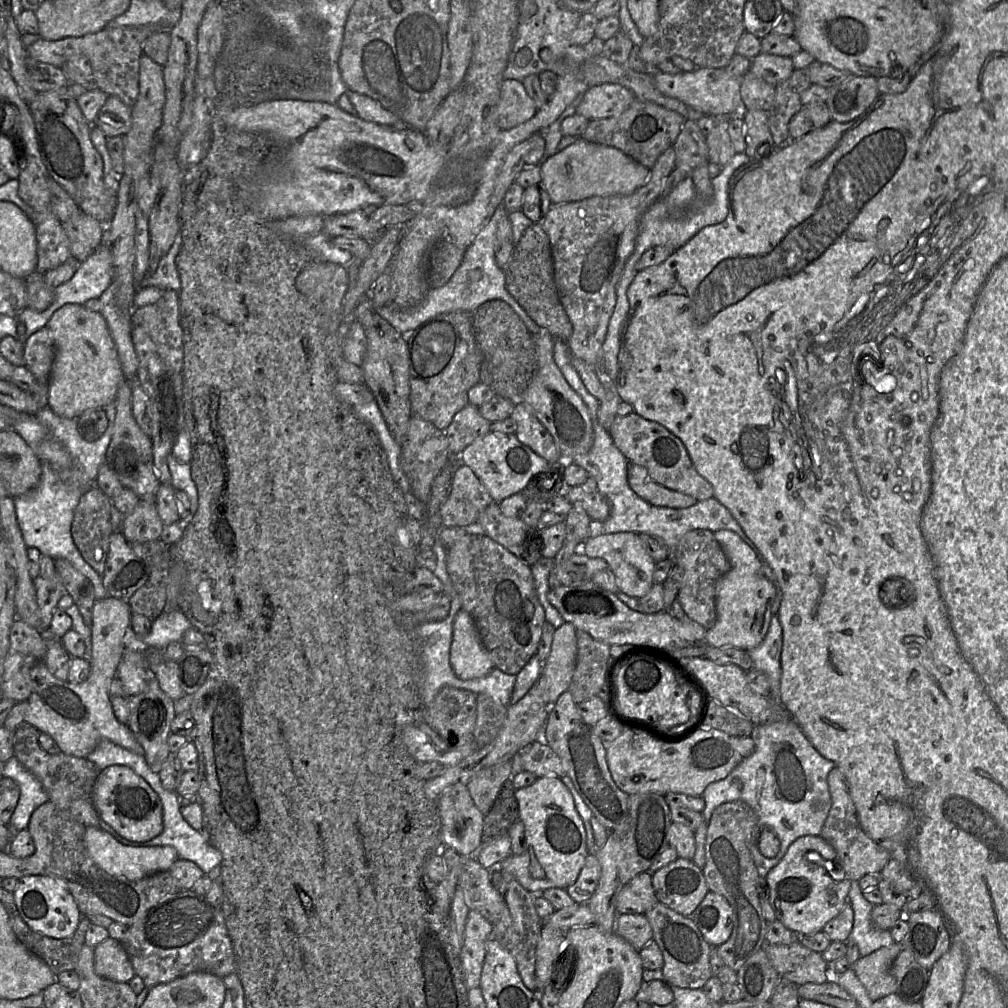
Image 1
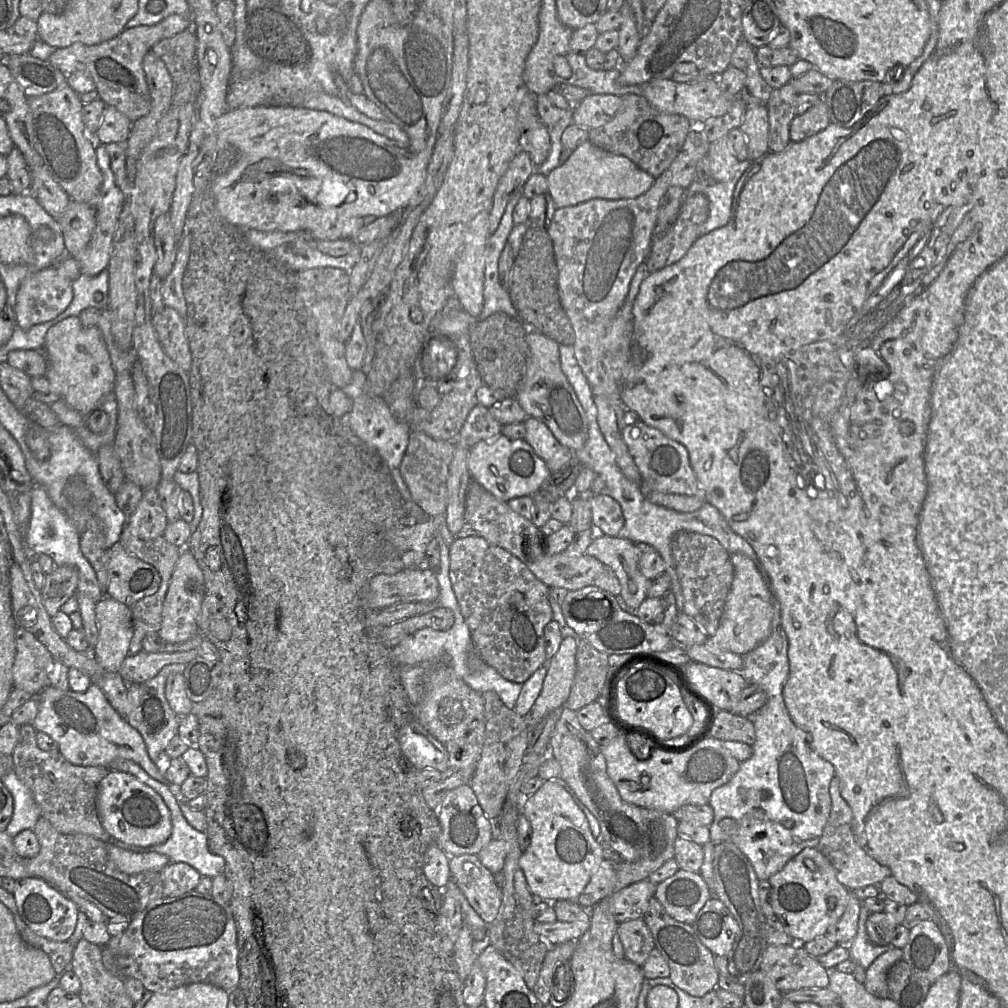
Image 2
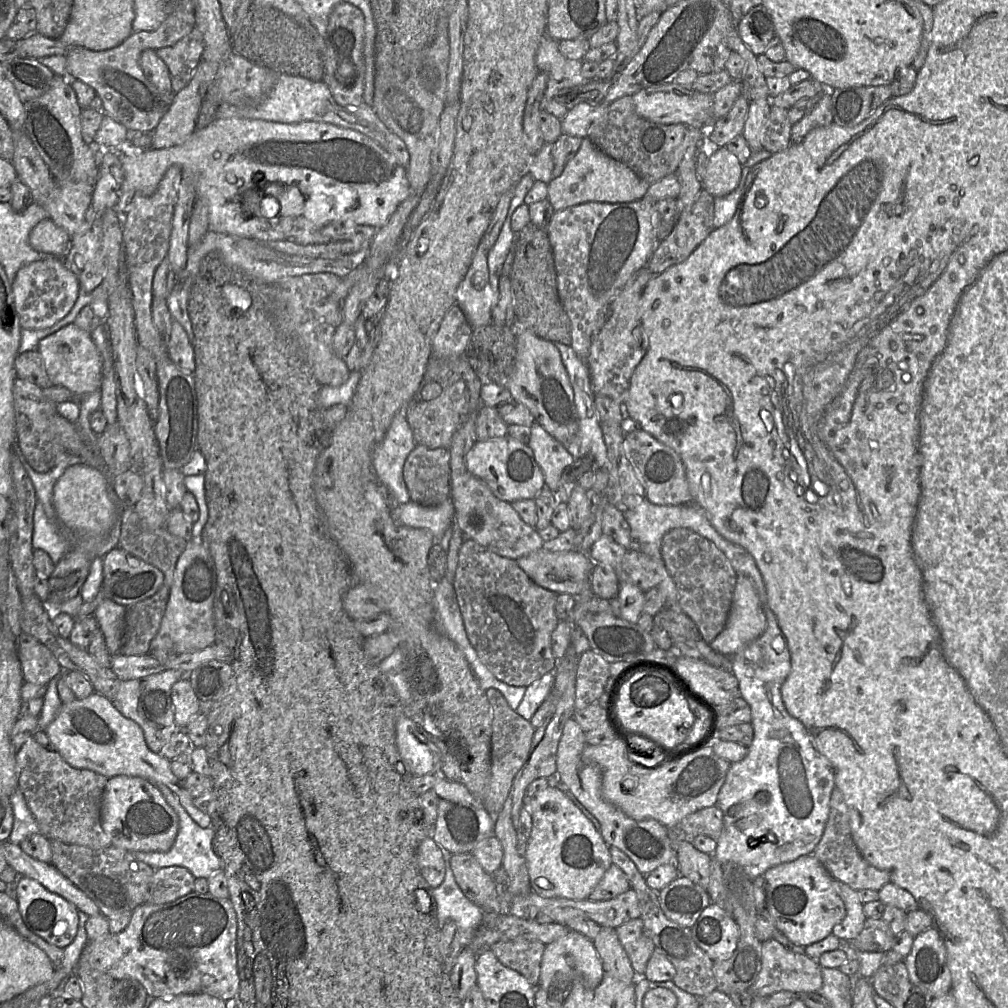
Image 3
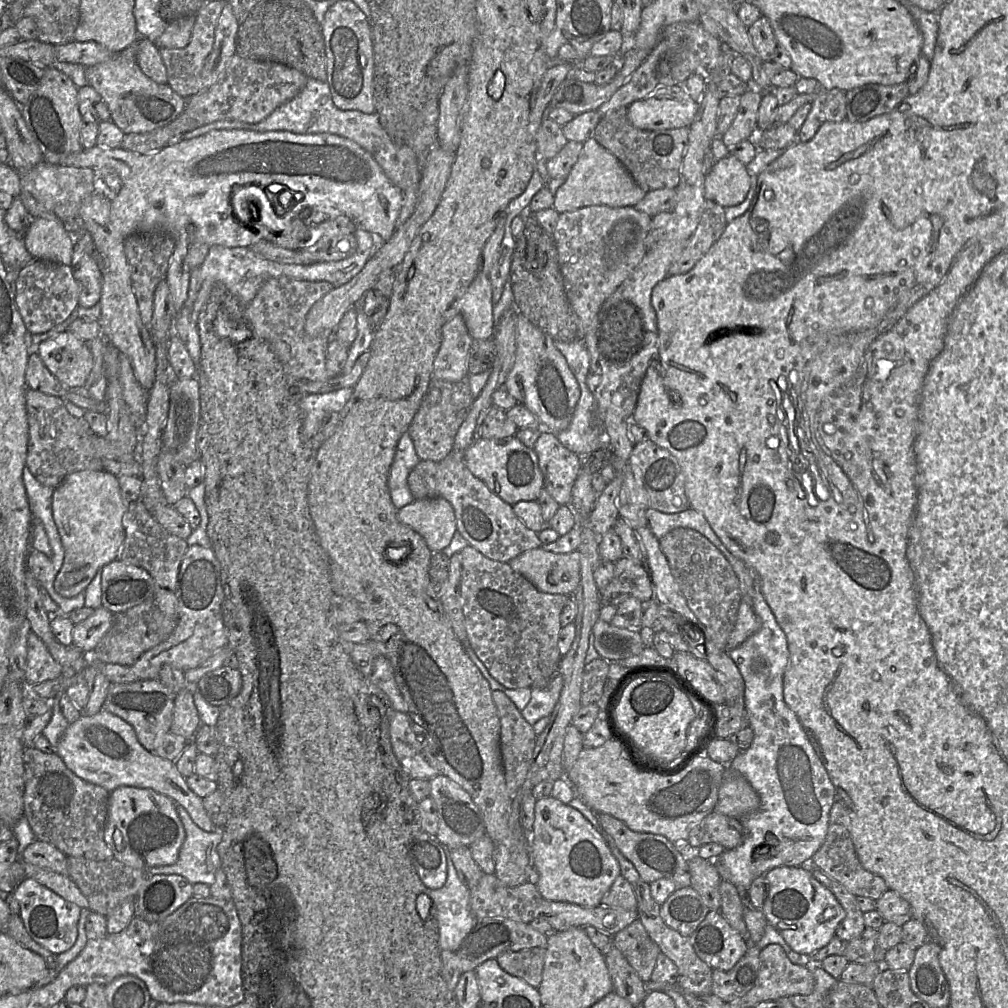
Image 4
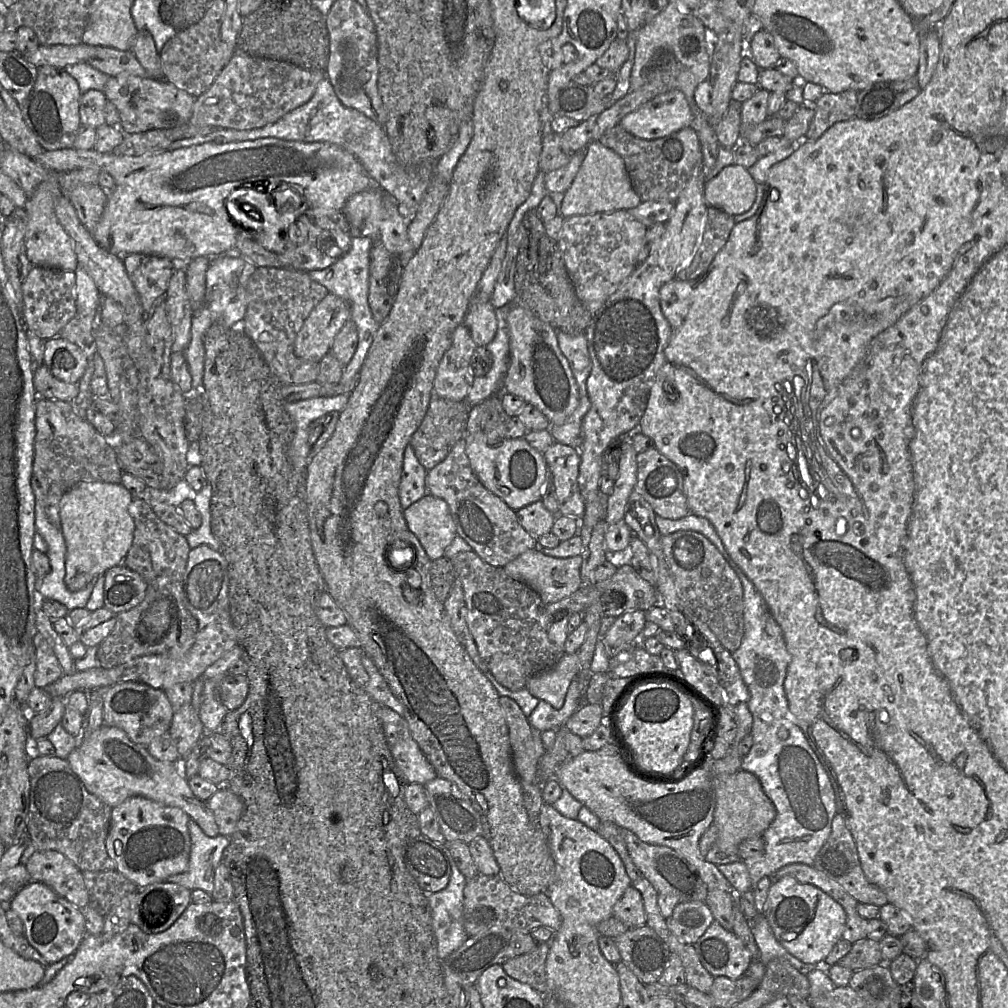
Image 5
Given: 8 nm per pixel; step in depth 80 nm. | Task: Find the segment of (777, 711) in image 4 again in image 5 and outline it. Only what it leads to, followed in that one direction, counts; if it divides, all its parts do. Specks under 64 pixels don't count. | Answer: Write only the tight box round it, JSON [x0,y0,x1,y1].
[655,512,840,884]

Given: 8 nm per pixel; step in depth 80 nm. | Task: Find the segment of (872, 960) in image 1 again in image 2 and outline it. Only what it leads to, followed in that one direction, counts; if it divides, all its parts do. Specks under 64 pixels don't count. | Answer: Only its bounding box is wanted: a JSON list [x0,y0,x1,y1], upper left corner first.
[863,947,903,998]

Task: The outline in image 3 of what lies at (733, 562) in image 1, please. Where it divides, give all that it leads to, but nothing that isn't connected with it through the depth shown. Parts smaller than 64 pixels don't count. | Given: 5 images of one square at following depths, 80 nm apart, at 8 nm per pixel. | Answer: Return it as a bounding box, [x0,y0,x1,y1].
[709,575,766,655]

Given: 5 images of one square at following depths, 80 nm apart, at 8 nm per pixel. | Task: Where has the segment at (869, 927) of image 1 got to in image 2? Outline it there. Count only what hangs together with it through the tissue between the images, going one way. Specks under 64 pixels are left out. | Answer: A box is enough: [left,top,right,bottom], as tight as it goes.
[848,902,893,970]

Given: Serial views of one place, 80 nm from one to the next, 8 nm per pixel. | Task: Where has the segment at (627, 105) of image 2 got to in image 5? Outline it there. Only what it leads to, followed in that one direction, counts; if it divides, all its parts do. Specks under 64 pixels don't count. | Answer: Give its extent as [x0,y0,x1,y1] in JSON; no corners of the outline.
[599,123,703,204]

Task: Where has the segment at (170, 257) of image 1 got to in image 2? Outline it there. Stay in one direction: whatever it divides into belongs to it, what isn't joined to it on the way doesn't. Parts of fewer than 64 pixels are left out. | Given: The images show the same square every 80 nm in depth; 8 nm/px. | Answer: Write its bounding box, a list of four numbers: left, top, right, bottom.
[161,234,191,319]

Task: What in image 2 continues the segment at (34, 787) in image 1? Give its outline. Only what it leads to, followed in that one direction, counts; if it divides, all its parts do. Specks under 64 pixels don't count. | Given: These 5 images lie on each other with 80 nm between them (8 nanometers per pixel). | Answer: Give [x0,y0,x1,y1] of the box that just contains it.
[2,769,41,838]

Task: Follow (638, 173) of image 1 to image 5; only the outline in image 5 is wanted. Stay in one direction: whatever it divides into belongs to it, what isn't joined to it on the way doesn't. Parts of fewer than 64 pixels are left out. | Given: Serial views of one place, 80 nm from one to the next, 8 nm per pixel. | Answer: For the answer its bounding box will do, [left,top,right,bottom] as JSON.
[560,141,641,218]

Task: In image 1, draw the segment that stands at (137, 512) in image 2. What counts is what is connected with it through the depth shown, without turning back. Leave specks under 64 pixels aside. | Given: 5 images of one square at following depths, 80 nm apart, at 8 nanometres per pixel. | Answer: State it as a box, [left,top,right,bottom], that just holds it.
[121,500,164,544]

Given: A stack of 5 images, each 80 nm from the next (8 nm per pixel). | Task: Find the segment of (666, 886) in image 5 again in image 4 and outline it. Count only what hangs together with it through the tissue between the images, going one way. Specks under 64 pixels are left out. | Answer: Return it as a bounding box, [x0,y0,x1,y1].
[596,813,691,888]

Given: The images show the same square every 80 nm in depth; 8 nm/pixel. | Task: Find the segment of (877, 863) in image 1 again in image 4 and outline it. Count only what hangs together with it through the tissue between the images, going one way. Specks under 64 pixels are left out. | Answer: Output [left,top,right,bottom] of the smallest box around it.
[809,799,888,901]

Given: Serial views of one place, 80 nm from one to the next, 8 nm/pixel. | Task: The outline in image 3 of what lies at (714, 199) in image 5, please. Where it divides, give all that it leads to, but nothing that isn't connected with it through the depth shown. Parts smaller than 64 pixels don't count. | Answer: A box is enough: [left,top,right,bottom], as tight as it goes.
[702,147,743,198]

